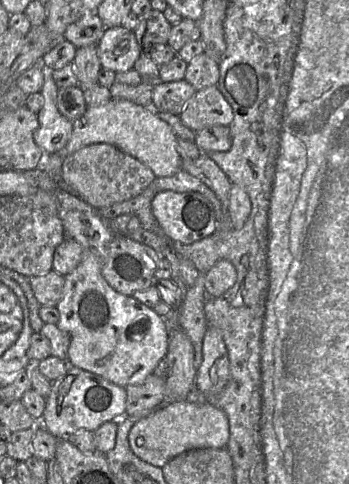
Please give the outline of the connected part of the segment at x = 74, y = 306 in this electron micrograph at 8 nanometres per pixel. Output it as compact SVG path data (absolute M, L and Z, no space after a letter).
M61 208L59 216L65 239L70 237L83 247L79 265L64 276L64 293L56 306L59 312L56 325L70 337L68 364L121 387L141 383L153 374L159 361L166 358L171 327L153 308L133 296L117 292L103 278L102 267L108 257L109 244L115 236L105 219L98 213L62 211Z

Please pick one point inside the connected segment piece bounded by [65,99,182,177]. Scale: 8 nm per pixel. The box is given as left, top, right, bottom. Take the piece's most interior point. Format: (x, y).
(136, 130)

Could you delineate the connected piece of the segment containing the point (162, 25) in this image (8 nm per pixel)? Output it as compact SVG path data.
M150 10L138 16L137 26L133 30L140 49L144 51L153 49L156 45L168 44L170 23L163 13L158 10Z

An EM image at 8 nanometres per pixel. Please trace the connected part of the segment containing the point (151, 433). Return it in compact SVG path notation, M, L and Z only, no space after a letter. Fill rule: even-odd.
M187 400L156 409L135 423L128 433L128 441L133 453L159 468L188 450L226 448L229 437L229 420L224 411L208 402L195 404Z

